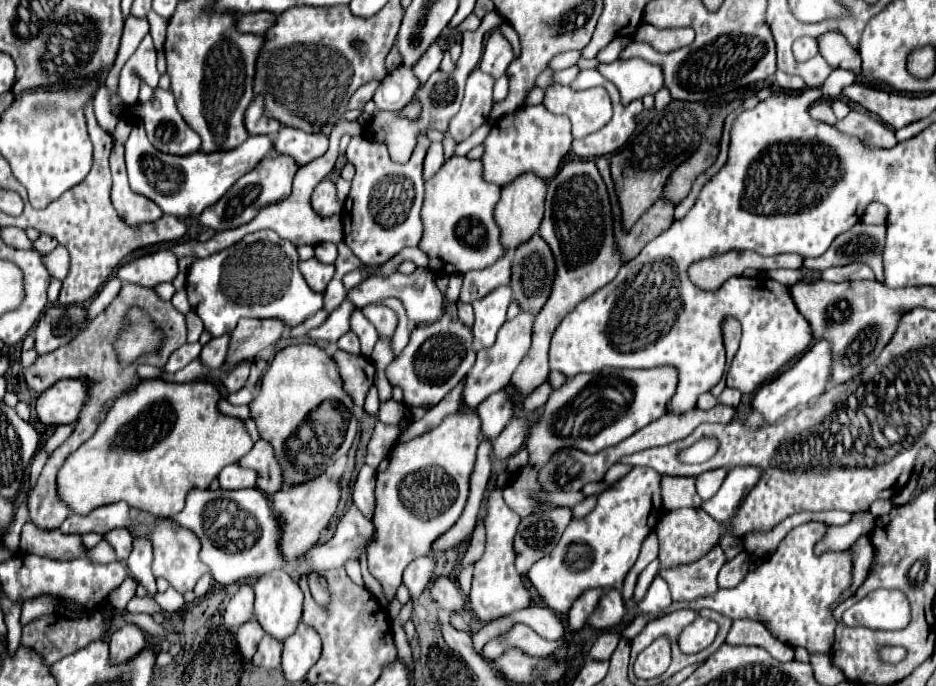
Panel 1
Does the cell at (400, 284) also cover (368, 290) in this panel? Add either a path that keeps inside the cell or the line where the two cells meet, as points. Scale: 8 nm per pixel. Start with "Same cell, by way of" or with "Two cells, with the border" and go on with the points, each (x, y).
Same cell, by way of (384, 287)

